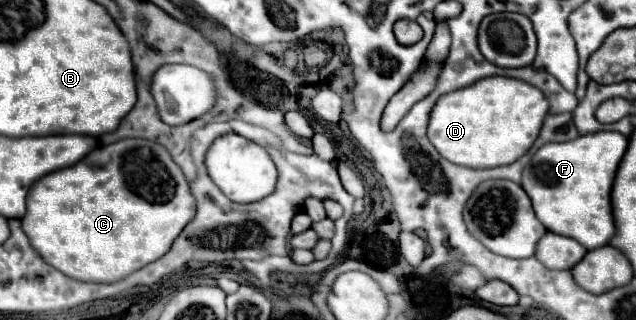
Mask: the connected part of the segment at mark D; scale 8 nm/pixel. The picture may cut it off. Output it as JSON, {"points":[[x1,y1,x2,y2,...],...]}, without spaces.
{"points":[[485,77,469,87,445,93,431,109,427,137,447,161,471,169,517,161,537,139,547,115,547,101,535,87,507,77]]}

